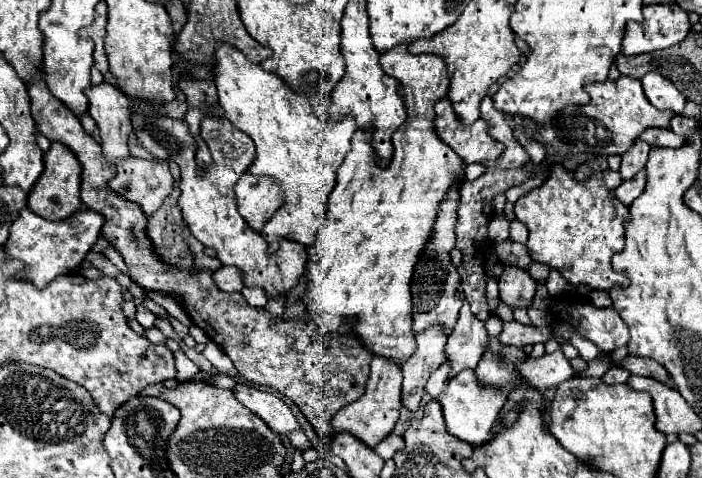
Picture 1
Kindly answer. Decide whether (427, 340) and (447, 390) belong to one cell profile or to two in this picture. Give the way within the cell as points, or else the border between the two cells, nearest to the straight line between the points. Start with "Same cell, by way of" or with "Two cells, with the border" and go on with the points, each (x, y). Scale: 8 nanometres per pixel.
Two cells, with the border (426, 393), (426, 384), (429, 377), (446, 360)

